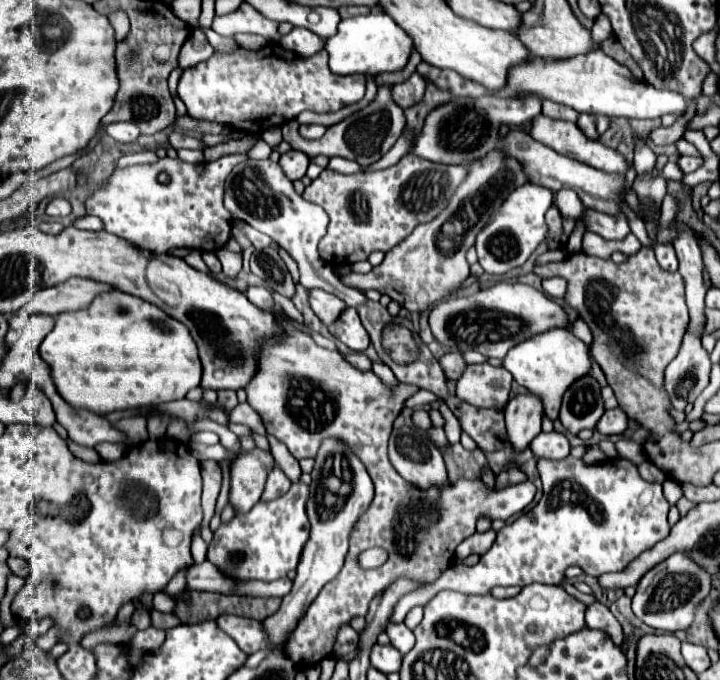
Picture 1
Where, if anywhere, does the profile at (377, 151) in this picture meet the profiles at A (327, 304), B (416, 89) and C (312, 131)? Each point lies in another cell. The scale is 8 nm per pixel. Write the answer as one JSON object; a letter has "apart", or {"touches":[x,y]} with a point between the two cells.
{"A":"apart","B":{"touches":[394,100]},"C":{"touches":[309,139]}}

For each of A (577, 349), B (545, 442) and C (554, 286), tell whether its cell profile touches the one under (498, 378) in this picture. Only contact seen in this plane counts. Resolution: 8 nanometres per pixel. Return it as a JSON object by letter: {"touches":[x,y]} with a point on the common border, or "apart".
{"A":{"touches":[508,371]},"B":"apart","C":"apart"}

